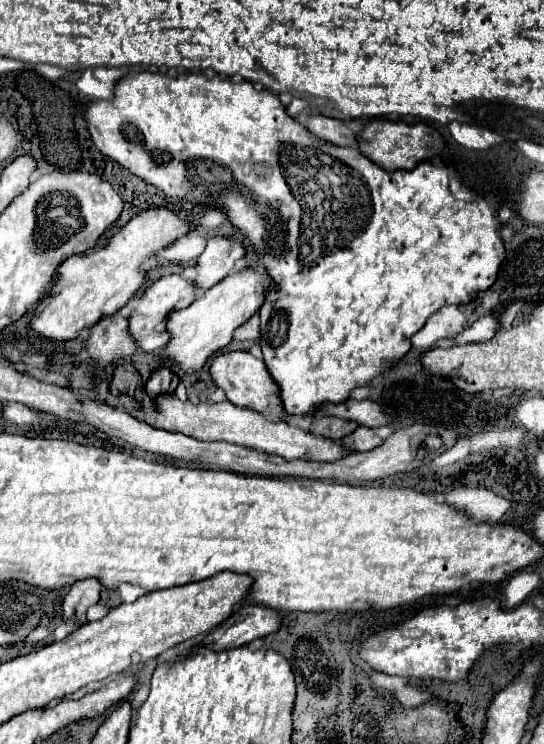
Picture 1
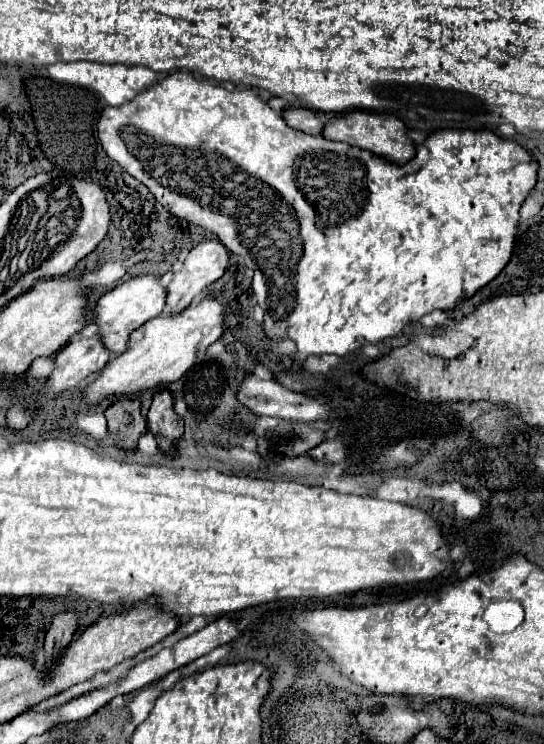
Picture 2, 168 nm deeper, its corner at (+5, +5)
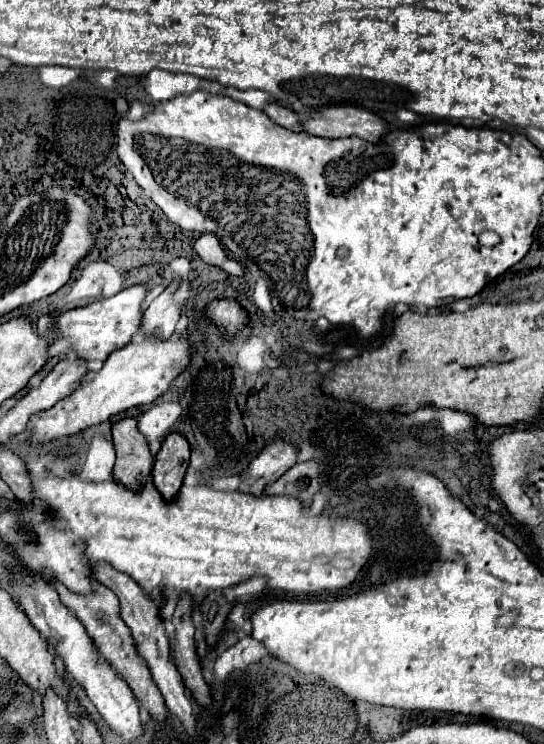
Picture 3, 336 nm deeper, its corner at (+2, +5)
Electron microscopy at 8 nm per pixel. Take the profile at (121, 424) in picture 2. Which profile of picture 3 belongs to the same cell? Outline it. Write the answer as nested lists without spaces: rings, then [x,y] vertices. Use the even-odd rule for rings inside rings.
[[[122,418],[112,424],[112,440],[116,448],[114,480],[134,490],[142,488],[148,482],[154,466],[150,446],[136,424],[136,418]]]

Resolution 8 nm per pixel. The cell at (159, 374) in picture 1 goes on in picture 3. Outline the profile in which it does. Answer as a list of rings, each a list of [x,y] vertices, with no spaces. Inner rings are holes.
[[[170,432],[154,458],[154,470],[152,470],[154,484],[166,500],[176,498],[188,468],[188,460],[190,460],[190,446],[186,438],[178,432]]]

